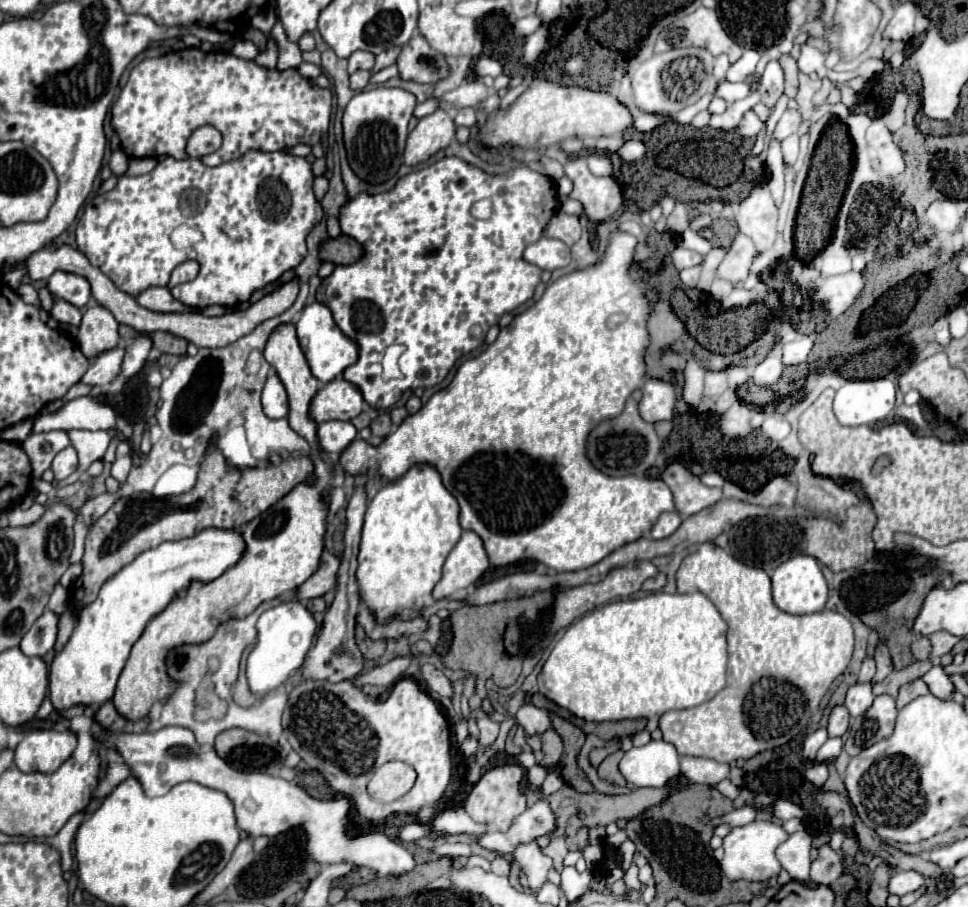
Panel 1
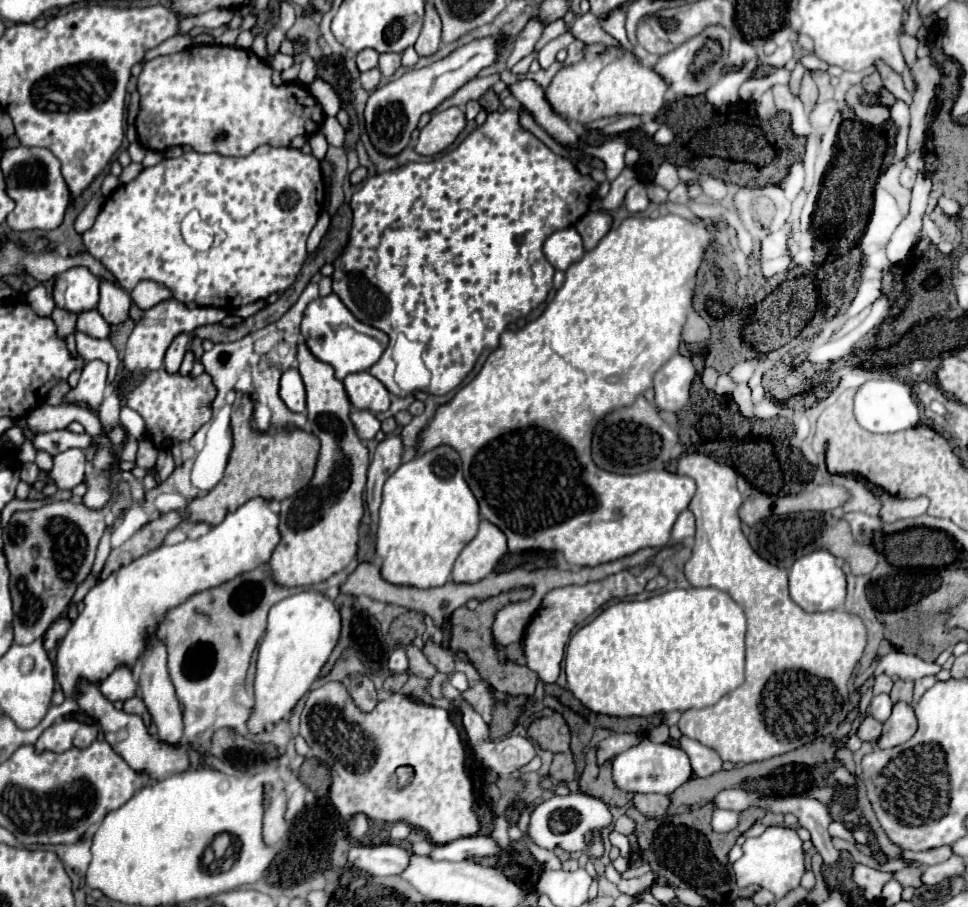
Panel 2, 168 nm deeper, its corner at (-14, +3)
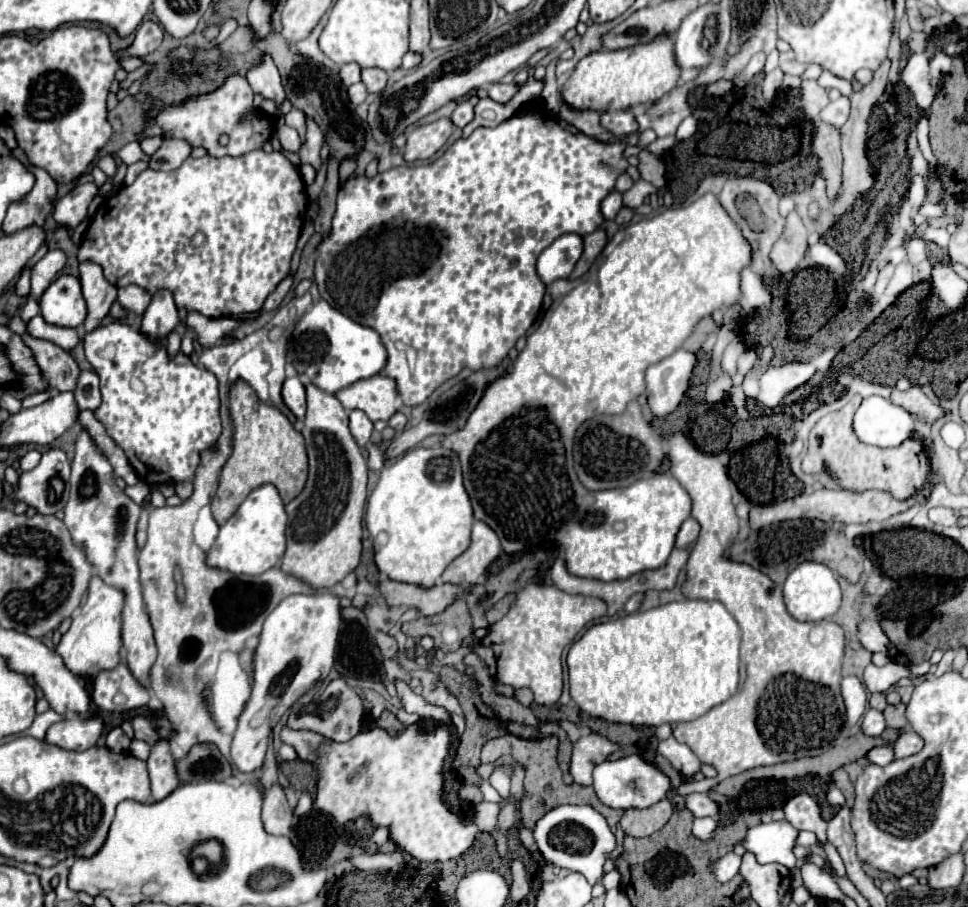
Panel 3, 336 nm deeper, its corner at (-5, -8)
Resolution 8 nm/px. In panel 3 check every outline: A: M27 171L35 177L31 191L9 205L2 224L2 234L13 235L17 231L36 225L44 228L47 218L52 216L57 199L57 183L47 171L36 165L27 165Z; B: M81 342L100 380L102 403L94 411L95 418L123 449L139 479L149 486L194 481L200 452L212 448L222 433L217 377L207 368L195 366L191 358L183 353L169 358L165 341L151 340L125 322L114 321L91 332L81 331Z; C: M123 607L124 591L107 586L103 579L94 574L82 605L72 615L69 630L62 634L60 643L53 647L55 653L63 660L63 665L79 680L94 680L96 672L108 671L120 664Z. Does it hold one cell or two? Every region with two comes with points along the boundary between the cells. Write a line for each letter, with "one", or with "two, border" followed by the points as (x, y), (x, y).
A: one
B: one
C: one

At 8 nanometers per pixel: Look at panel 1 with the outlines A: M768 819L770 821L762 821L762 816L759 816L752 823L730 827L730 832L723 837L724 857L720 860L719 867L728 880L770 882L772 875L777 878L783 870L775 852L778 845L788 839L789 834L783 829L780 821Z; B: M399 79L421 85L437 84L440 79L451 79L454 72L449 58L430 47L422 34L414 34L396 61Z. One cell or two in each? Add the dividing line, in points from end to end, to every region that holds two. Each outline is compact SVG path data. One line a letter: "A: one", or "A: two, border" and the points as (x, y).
A: one
B: one

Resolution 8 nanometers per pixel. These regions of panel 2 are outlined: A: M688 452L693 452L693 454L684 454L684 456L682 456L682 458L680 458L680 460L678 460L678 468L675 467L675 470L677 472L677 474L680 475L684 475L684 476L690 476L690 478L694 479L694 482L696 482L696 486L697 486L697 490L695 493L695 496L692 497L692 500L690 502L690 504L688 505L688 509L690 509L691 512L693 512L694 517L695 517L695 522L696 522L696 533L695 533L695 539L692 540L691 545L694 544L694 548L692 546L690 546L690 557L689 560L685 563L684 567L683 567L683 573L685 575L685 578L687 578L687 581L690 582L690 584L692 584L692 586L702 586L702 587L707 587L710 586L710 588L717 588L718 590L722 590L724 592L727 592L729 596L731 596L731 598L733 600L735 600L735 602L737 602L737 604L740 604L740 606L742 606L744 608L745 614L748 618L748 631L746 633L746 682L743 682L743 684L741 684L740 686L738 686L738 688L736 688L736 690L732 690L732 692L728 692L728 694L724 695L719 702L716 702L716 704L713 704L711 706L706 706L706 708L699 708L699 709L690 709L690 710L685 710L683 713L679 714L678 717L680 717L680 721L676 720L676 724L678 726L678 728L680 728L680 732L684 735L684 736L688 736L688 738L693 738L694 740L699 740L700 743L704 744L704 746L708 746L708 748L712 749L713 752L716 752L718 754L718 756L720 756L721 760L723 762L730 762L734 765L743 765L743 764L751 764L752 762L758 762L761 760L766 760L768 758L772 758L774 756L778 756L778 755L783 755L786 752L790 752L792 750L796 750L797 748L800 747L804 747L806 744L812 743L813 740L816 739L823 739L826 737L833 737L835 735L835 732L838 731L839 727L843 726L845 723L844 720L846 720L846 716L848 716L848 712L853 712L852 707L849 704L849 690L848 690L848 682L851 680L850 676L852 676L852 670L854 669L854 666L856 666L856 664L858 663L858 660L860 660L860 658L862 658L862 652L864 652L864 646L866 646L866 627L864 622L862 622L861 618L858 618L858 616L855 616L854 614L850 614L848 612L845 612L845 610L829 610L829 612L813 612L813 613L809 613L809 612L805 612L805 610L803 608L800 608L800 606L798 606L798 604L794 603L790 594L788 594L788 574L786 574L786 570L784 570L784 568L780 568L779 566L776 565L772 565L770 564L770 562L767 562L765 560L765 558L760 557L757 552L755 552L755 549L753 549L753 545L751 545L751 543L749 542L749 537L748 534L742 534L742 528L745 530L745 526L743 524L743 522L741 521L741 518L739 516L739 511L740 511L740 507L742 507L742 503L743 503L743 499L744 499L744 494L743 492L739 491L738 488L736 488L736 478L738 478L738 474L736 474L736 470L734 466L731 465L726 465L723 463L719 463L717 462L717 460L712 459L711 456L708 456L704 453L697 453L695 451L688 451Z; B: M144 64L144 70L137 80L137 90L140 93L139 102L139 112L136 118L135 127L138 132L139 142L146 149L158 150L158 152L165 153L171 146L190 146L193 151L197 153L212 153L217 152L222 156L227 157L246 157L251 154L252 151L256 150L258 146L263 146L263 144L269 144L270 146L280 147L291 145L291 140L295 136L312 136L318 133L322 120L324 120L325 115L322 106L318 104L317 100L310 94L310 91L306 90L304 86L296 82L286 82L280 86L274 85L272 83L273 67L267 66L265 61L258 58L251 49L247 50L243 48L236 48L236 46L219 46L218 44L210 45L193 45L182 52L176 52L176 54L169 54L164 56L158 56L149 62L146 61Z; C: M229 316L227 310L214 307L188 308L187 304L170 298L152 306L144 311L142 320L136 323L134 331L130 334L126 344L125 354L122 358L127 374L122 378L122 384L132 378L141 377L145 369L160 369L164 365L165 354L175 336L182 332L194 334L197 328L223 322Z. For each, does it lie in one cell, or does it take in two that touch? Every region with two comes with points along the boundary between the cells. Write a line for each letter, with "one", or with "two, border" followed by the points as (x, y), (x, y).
A: one
B: one
C: one

